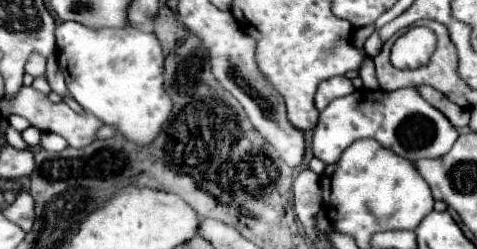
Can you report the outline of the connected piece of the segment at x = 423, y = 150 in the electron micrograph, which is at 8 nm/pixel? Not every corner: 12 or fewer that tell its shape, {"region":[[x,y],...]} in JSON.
{"region":[[417,88],[355,90],[319,116],[313,156],[373,138],[415,162],[457,130]]}

